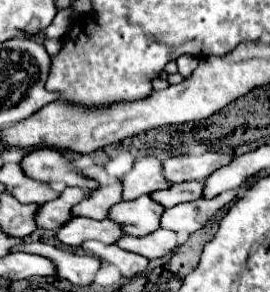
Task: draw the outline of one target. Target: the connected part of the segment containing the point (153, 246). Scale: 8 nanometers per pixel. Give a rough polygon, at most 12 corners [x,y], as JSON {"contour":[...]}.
{"contour":[[156,229],[120,237],[114,245],[158,259],[176,249],[176,233]]}

